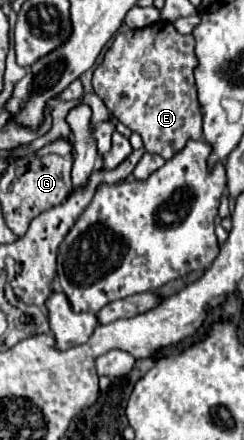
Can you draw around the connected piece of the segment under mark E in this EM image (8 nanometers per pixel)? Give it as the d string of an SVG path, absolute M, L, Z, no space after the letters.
M166 20L154 22L152 26L120 32L114 36L110 48L104 54L104 60L94 70L92 86L94 92L102 98L106 108L114 118L126 124L132 132L140 134L146 152L160 154L162 158L172 158L178 154L186 142L202 138L202 114L198 114L198 98L196 98L196 82L194 70L198 66L194 54L194 38L182 36L174 30L174 26Z

